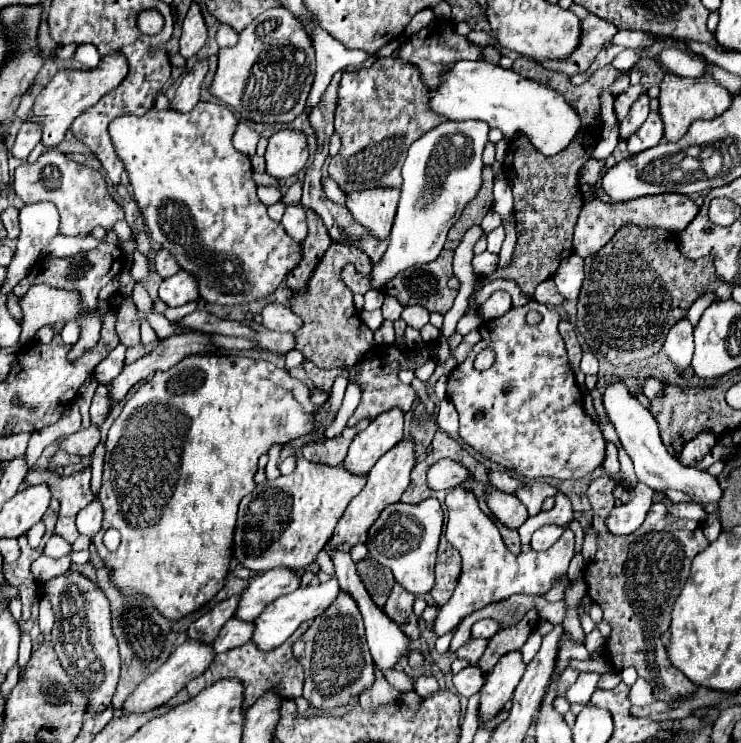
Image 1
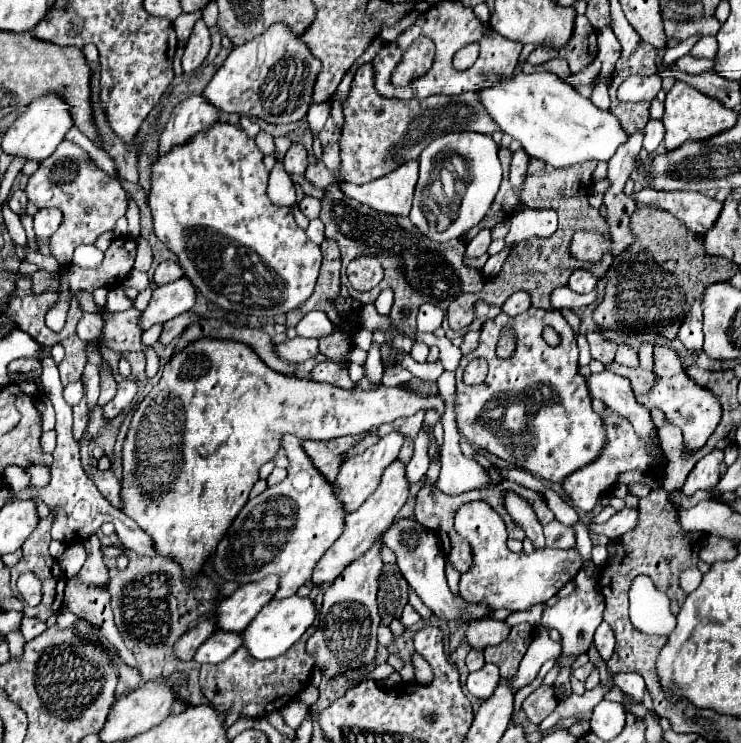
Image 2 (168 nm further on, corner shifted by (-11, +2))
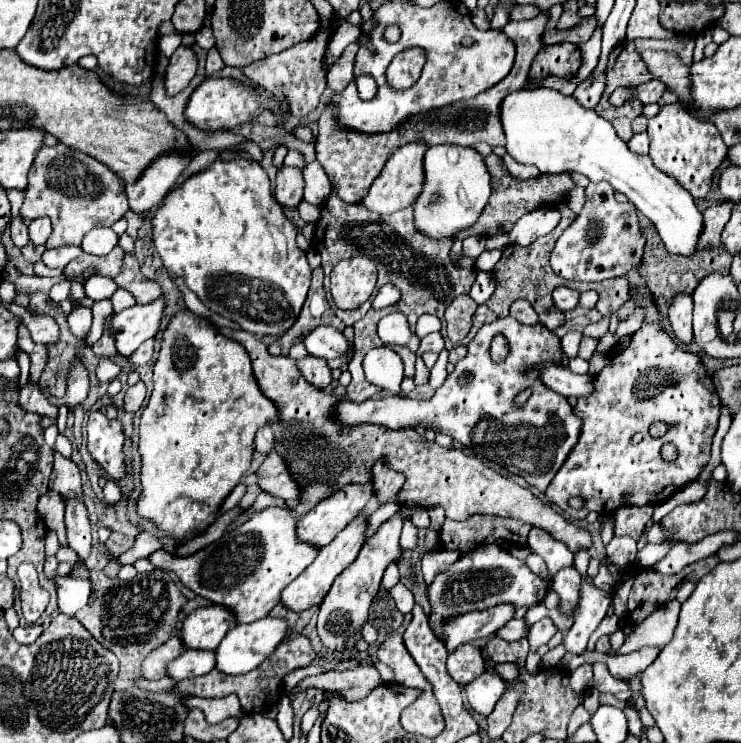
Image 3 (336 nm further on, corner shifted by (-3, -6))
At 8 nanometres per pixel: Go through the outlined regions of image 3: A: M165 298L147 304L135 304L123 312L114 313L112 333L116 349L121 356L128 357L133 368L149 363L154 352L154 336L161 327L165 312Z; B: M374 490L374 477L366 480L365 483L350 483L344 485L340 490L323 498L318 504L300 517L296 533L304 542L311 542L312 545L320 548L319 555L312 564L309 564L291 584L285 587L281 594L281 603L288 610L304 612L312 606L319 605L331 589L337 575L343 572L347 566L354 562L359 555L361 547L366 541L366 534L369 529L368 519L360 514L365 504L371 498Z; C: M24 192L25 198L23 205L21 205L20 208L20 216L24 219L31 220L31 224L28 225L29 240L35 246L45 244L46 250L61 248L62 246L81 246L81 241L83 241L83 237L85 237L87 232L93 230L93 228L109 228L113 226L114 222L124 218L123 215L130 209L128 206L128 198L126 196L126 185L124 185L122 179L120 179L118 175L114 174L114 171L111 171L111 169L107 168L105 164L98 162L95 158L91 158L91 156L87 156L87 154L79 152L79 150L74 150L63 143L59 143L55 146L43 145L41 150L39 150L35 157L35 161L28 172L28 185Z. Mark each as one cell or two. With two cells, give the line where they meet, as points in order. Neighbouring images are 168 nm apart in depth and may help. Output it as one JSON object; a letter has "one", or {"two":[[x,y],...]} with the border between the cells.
{"A":{"two":[[153,339],[145,340],[127,356]]},"B":{"two":[[359,512],[340,531],[320,549]]},"C":{"two":[[31,220],[39,216],[45,216],[49,219],[51,232],[45,243]]}}

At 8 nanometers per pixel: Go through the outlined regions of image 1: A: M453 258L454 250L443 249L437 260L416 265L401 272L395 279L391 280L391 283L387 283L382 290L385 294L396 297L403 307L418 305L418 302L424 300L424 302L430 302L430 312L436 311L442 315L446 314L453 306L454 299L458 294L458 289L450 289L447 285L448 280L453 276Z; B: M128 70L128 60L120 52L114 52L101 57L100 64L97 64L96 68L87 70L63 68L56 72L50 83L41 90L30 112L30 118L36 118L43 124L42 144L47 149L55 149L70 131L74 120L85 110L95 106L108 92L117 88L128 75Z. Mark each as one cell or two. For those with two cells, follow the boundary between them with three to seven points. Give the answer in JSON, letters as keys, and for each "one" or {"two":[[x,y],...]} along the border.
{"A":"one","B":"one"}

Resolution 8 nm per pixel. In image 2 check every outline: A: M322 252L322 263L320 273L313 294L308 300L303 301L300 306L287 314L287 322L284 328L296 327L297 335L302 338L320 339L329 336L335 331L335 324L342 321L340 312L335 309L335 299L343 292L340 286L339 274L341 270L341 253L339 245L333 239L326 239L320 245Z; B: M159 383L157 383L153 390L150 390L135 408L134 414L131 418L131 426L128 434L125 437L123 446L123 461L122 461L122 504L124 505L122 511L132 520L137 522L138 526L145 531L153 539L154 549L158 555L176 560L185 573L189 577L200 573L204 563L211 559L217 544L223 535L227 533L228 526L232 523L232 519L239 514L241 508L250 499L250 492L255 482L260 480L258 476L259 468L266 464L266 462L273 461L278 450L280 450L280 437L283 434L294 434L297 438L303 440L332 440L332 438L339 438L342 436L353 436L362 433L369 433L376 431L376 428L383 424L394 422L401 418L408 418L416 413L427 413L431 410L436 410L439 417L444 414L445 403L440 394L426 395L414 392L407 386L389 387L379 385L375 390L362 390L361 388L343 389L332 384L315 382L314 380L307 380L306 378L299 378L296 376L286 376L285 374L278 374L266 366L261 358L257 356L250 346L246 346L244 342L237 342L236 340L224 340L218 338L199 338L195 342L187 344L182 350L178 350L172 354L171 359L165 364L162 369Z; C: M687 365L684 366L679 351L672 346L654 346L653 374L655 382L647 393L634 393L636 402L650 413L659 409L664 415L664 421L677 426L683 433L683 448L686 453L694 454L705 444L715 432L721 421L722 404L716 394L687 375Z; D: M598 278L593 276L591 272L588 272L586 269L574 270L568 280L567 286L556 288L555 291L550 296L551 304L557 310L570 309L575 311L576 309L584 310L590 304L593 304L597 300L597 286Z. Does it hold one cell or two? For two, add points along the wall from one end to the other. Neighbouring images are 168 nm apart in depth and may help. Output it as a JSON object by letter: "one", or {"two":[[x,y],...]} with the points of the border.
{"A":{"two":[[334,324],[322,311],[312,309],[296,324],[296,327]]},"B":"one","C":"one","D":{"two":[[567,287],[580,294],[594,289]]}}

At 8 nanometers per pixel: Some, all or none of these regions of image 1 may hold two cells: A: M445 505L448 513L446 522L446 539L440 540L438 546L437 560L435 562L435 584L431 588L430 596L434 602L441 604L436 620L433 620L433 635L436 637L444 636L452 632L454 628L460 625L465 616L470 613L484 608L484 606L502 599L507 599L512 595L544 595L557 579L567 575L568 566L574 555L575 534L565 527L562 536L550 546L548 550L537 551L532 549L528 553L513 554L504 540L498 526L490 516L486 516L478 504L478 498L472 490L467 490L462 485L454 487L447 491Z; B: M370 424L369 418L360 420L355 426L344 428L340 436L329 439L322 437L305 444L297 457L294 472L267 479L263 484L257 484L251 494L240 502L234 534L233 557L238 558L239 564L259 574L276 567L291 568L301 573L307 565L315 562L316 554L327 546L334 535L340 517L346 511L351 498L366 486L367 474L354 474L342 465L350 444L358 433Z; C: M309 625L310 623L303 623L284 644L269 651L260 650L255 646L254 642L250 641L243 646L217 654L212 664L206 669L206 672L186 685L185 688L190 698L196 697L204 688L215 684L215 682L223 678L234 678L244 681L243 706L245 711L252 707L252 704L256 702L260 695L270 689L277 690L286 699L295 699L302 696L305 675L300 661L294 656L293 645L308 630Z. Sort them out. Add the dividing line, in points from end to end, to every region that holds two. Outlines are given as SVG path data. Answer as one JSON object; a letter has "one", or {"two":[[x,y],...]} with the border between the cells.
{"A":{"two":[[447,539],[459,553],[460,572],[450,597],[441,604]]},"B":{"two":[[300,454],[309,461],[330,464],[341,463]]},"C":"one"}

